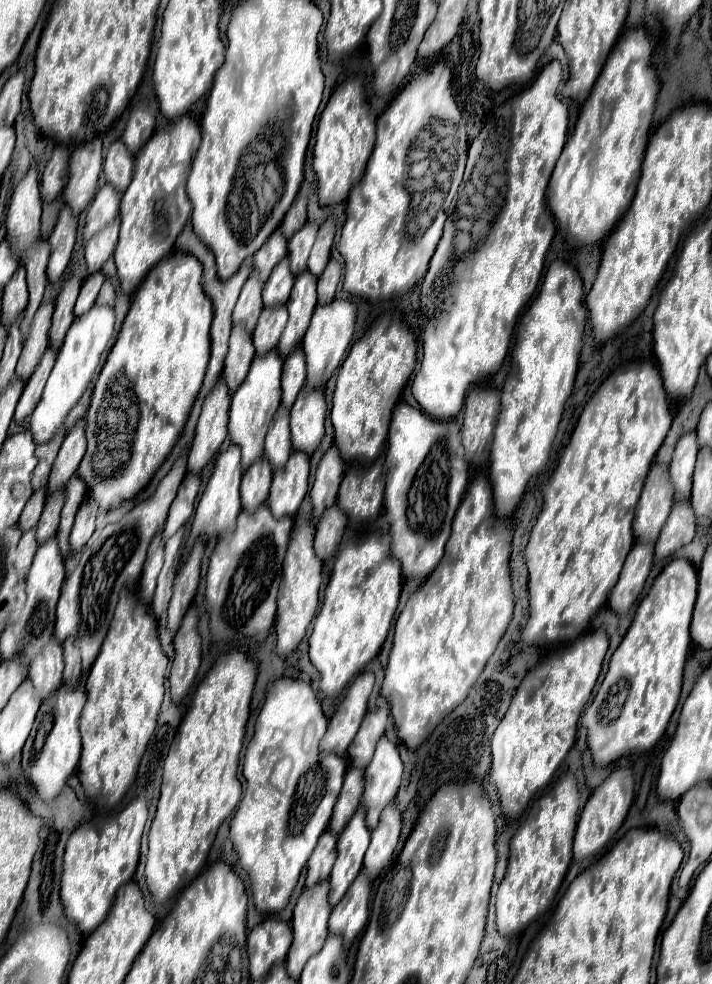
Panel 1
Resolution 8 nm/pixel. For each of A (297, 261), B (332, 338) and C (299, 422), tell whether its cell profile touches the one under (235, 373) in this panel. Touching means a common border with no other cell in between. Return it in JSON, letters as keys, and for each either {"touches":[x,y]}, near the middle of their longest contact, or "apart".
{"A":"apart","B":"apart","C":"apart"}

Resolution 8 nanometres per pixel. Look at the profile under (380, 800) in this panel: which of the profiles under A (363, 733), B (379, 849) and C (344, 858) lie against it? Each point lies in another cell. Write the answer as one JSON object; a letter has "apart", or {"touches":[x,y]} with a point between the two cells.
{"A":{"touches":[373,751]},"B":{"touches":[380,814]},"C":{"touches":[365,817]}}

